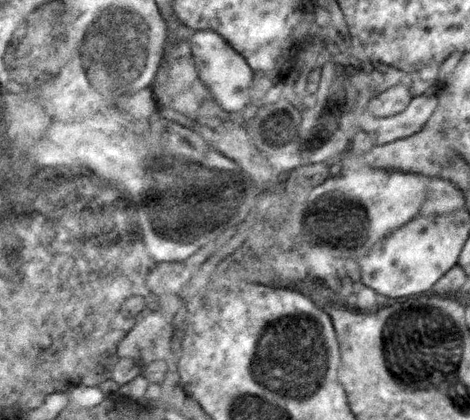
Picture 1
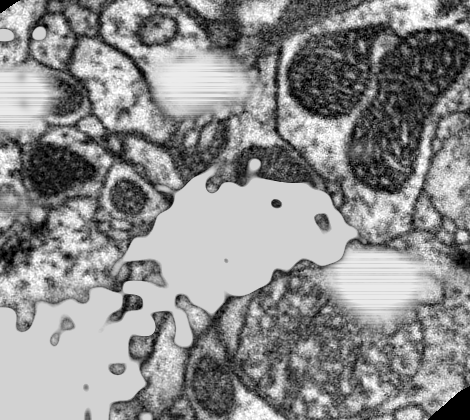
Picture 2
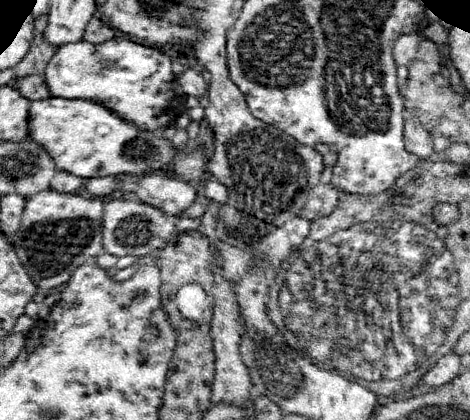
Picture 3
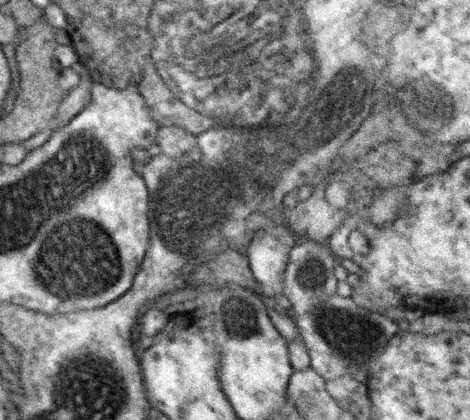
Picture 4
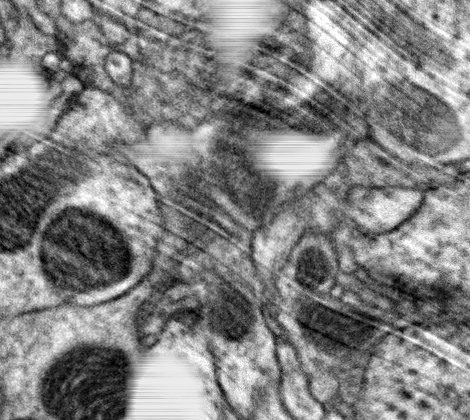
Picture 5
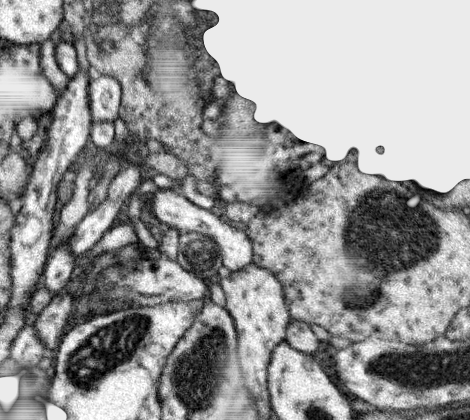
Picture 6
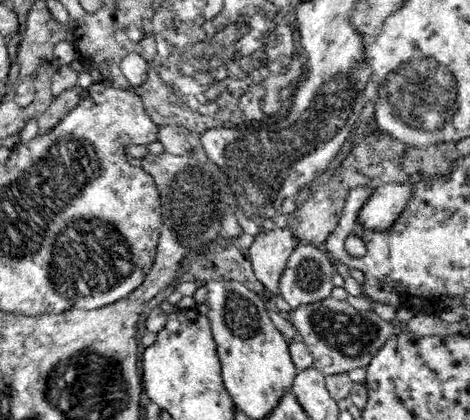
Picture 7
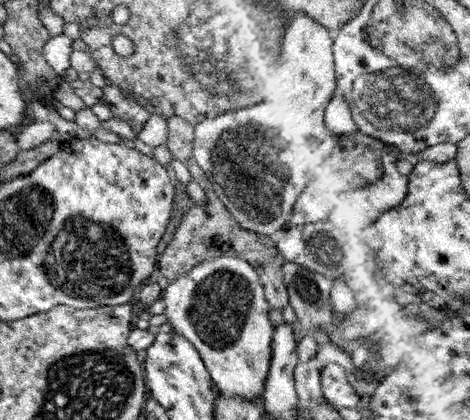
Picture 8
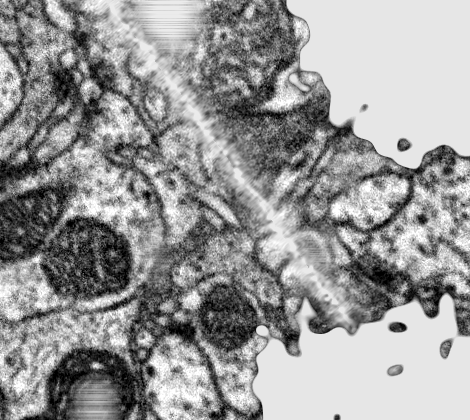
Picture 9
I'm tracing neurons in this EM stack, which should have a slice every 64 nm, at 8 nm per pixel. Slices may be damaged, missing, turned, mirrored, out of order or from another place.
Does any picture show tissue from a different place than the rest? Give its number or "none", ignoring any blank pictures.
6

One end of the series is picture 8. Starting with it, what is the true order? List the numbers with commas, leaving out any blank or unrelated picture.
8, 1, 9, 5, 7, 4, 3, 2

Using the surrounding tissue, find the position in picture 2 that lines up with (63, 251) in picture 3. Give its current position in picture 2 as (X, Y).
(69, 181)

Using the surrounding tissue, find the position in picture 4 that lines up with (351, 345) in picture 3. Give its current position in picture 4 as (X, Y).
(283, 42)

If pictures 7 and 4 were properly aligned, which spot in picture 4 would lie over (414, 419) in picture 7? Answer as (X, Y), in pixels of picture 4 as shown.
(417, 415)

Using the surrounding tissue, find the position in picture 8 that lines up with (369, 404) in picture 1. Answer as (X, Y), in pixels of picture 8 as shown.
(37, 335)

